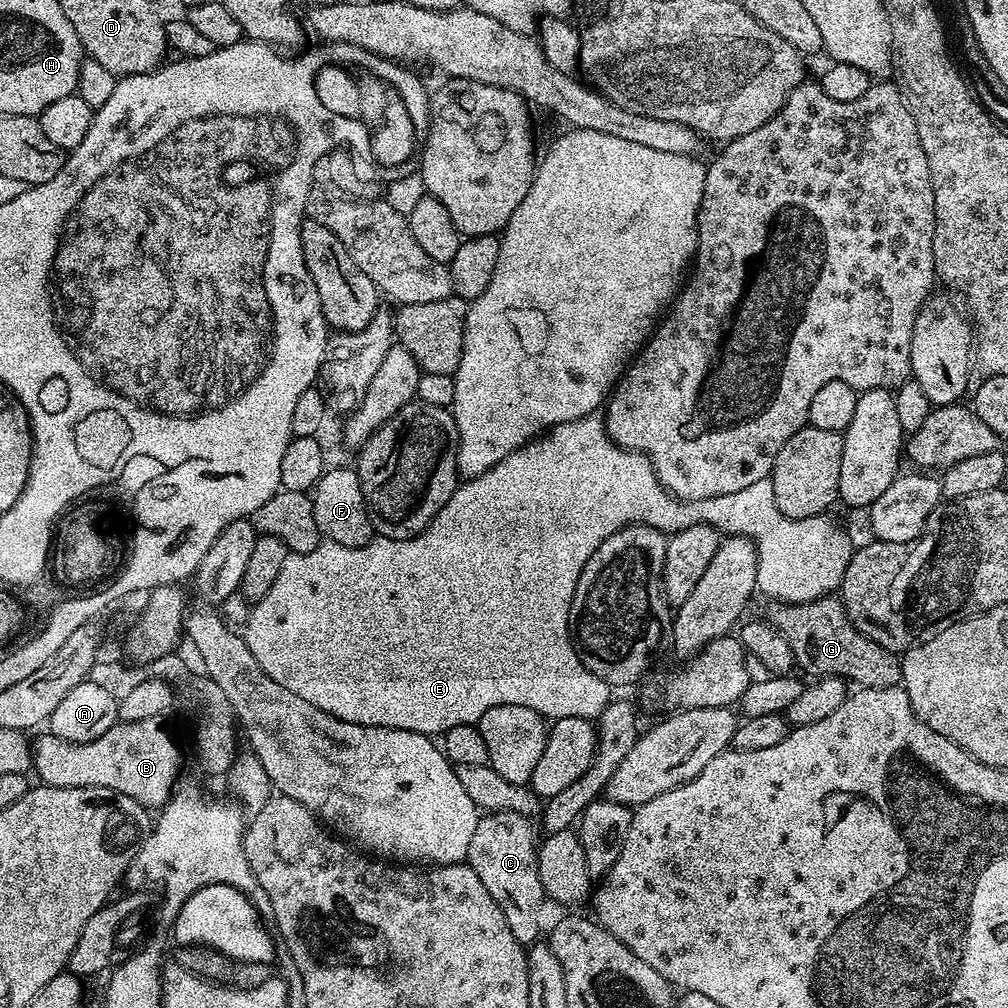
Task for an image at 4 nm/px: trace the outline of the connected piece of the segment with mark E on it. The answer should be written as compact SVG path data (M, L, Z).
M593 414L584 416L581 420L559 424L547 429L534 440L516 449L498 462L490 470L480 476L465 479L457 487L456 492L442 506L442 510L414 538L409 540L395 540L389 536L377 535L366 546L351 548L342 546L333 540L321 539L320 544L310 553L291 553L282 570L278 573L270 592L262 599L255 601L252 613L248 616L248 629L243 629L244 640L250 646L250 654L262 666L262 670L278 686L286 686L290 694L298 694L310 706L318 706L326 714L334 714L334 718L342 718L342 722L354 722L362 726L378 726L379 728L397 728L420 732L424 736L439 737L446 730L463 724L479 725L482 714L494 706L527 706L537 712L539 716L549 721L562 718L586 718L595 721L602 714L602 710L613 699L613 689L602 678L598 678L580 661L580 653L574 643L573 621L570 610L574 602L574 590L578 586L578 578L590 562L594 550L610 534L622 530L628 524L645 524L654 530L671 534L681 532L695 524L709 524L722 534L739 534L748 537L756 544L758 570L756 571L756 587L765 592L770 599L781 605L808 604L822 596L835 593L840 587L842 578L846 574L846 566L850 562L854 551L854 544L848 541L848 536L836 524L828 521L827 515L795 520L786 518L782 510L778 510L778 502L774 502L774 486L771 479L754 482L754 486L746 486L746 490L738 490L734 494L715 496L705 500L680 500L671 492L662 487L660 479L652 463L643 452L622 450L608 436L608 429L603 419Z

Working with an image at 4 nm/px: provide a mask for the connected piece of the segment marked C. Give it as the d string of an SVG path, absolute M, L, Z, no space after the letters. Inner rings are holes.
M489 812L481 815L478 826L474 826L474 838L470 838L470 850L468 851L467 864L478 874L482 886L486 886L486 891L490 893L490 898L498 902L498 910L506 914L506 922L510 930L514 930L514 938L525 946L537 943L540 932L540 911L546 905L544 887L540 877L540 867L536 861L538 855L538 836L532 829L533 821L529 817L514 812Z

